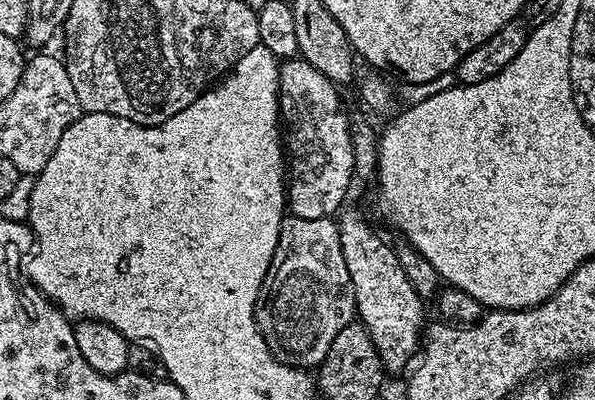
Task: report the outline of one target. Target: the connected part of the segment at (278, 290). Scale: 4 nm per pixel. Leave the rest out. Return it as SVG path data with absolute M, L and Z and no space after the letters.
M284 216L277 239L277 251L271 260L267 278L263 281L263 292L255 307L255 322L271 354L296 369L310 370L307 361L314 361L317 367L325 359L325 351L337 339L341 327L356 320L355 296L351 286L349 267L345 267L345 255L341 247L338 224L332 218L301 219Z

